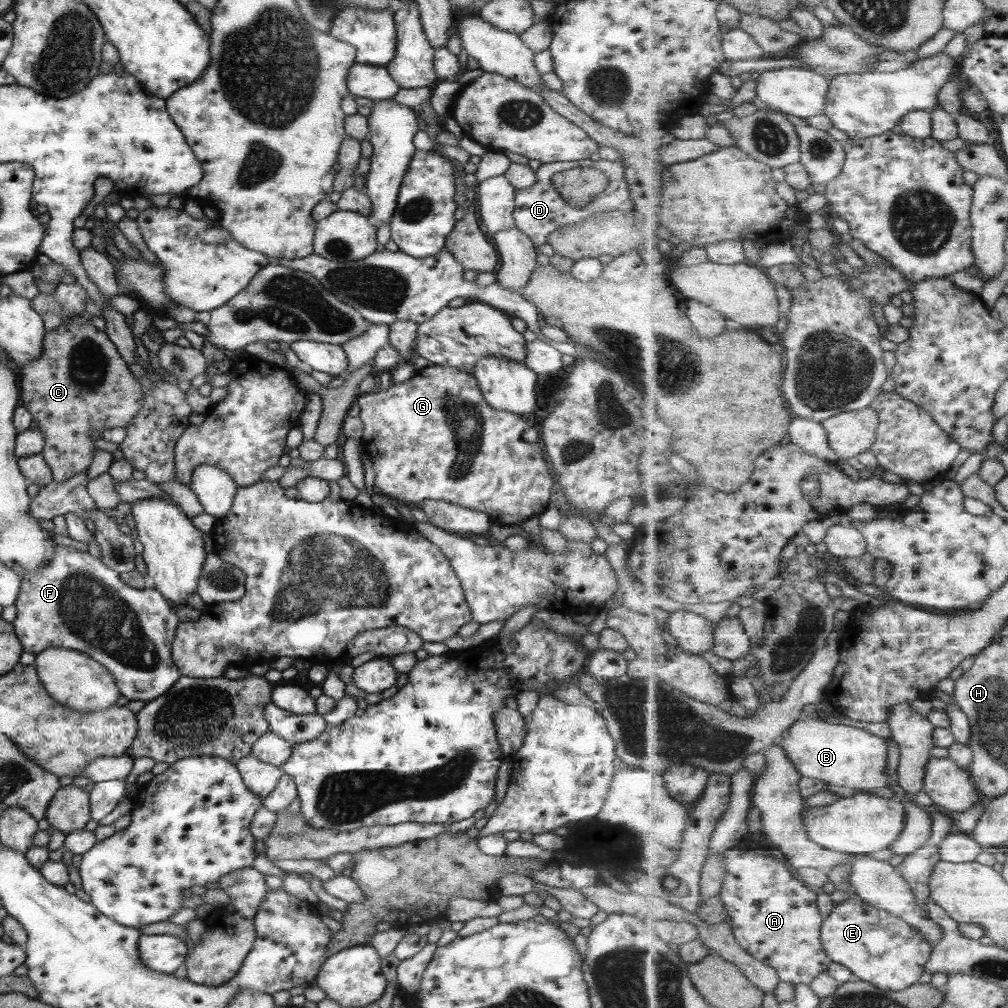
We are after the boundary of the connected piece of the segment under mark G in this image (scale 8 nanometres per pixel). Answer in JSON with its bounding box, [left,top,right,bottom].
[355,365,555,525]

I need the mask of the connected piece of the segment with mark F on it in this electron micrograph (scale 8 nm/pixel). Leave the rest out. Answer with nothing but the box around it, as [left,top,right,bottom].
[11,544,180,702]

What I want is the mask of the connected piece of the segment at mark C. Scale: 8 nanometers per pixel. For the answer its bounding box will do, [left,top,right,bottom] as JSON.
[19,322,144,482]

